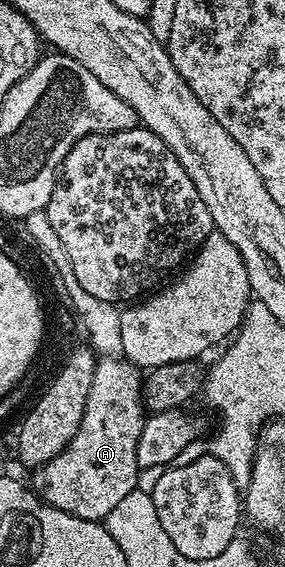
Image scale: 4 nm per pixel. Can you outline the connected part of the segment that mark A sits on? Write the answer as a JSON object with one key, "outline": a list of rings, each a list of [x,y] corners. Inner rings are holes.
{"outline":[[[104,356],[95,365],[93,386],[77,434],[49,462],[34,469],[30,487],[44,504],[86,520],[106,521],[109,510],[139,483],[137,442],[145,419],[140,369],[126,358]]]}

